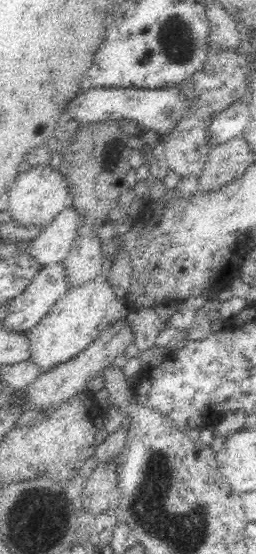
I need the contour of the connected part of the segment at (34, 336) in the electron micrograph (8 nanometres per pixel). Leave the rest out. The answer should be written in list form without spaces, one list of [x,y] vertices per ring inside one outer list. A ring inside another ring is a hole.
[[[101,274],[95,276],[93,280],[77,285],[79,285],[79,288],[71,288],[67,294],[61,296],[45,317],[28,333],[29,347],[31,347],[30,359],[33,360],[33,363],[39,367],[42,373],[52,370],[63,362],[68,362],[71,358],[86,350],[105,329],[114,322],[123,320],[131,310],[125,304],[125,297],[117,297],[113,287],[111,287],[110,279],[108,281],[103,279]]]

